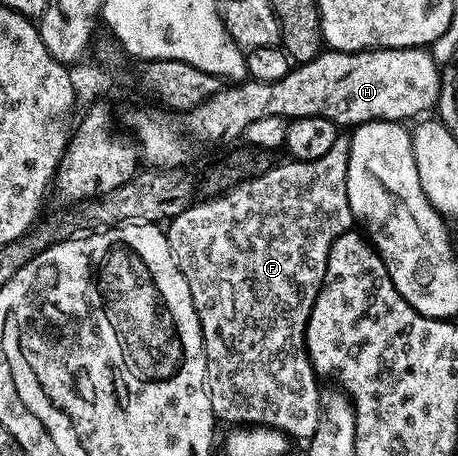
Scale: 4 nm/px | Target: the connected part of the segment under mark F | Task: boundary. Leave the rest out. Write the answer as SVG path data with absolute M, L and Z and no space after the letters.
M338 139L335 147L331 147L331 151L327 151L327 155L307 162L309 197L293 197L292 167L294 168L294 166L292 164L289 164L290 166L274 164L272 167L242 180L233 188L224 190L220 195L210 196L208 198L210 201L205 201L202 205L200 203L190 205L178 217L174 217L168 222L169 246L173 257L177 260L177 266L187 279L187 287L191 287L191 299L195 301L195 311L199 315L201 334L205 344L205 385L209 389L213 415L218 422L233 421L229 423L237 427L266 425L269 429L277 429L293 439L296 437L308 439L315 435L315 427L319 423L319 415L321 414L321 389L319 388L319 378L309 363L309 352L305 350L305 328L309 322L311 307L319 295L321 285L325 282L325 268L333 241L339 235L350 232L355 225L353 212L347 203L348 162L349 142L345 139Z

